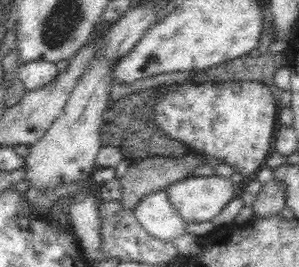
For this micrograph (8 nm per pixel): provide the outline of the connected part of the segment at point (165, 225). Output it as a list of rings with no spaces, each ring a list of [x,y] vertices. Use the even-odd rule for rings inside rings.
[[[168,190],[146,194],[133,211],[140,225],[154,238],[171,242],[186,233],[186,221],[172,206]]]

